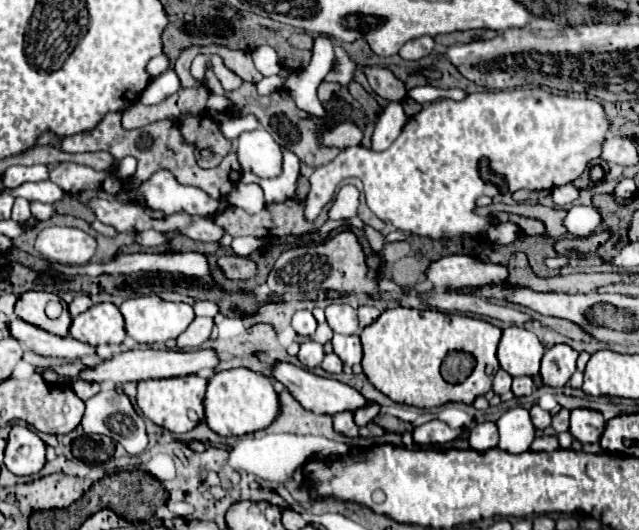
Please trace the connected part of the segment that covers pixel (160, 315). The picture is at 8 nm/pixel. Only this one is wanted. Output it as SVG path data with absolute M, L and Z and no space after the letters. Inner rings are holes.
M157 294L135 296L124 301L120 305L120 311L124 315L126 321L126 333L144 345L152 345L152 343L166 343L168 339L176 339L196 317L194 309L188 303L170 303L160 299Z

